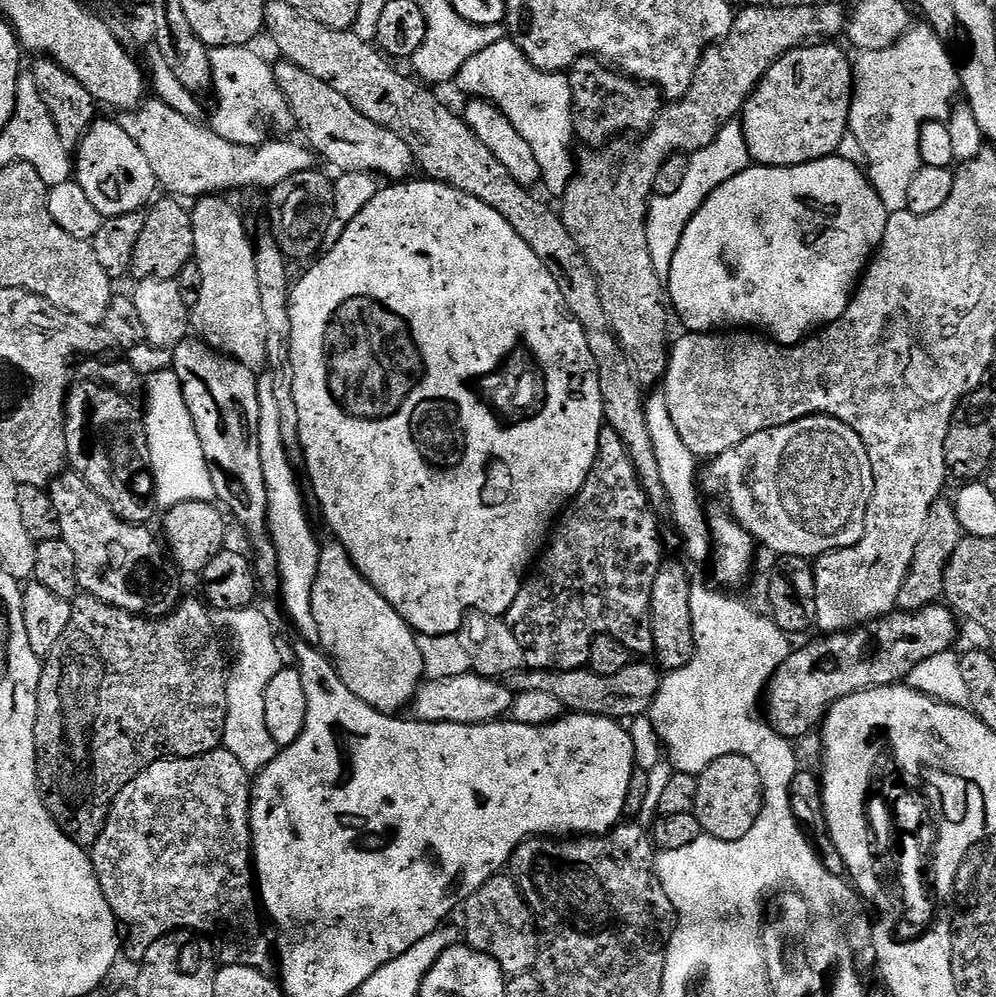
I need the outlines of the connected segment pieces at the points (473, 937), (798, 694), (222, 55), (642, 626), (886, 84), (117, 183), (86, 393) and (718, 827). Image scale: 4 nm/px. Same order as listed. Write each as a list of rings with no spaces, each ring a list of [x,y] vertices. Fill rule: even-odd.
[[[497,874],[491,876],[476,892],[473,896],[468,897],[463,901],[462,912],[464,908],[464,932],[468,935],[467,943],[472,946],[479,946],[481,949],[487,951],[489,956],[493,956],[496,961],[500,963],[501,972],[507,974],[509,977],[519,976],[521,972],[532,972],[536,967],[536,961],[540,954],[540,937],[536,931],[536,922],[532,918],[532,912],[528,909],[528,903],[524,901],[524,895],[520,892],[520,887],[516,884],[516,881],[512,879],[508,874]]]
[[[943,603],[929,604],[926,608],[915,610],[893,610],[887,616],[872,621],[867,626],[854,628],[846,632],[817,635],[817,640],[804,644],[800,649],[789,651],[782,666],[772,676],[766,689],[766,720],[780,736],[793,742],[799,736],[821,727],[828,709],[844,696],[849,696],[865,688],[881,688],[887,684],[899,684],[907,681],[910,670],[920,668],[927,660],[935,661],[952,644],[952,635],[956,628],[952,625],[954,613]]]
[[[242,44],[211,49],[211,87],[216,90],[216,109],[210,127],[223,140],[244,150],[256,149],[269,139],[264,112],[288,112],[288,101],[280,92],[273,65],[252,50]]]
[[[613,427],[600,428],[598,454],[582,490],[573,497],[549,540],[520,587],[518,598],[506,613],[518,646],[524,651],[524,664],[529,669],[546,668],[558,672],[583,668],[588,662],[588,646],[594,636],[610,636],[622,642],[629,653],[648,652],[654,646],[650,602],[654,578],[664,554],[660,532],[656,529],[657,513],[636,475],[636,467]]]
[[[931,27],[924,28],[922,44],[903,48],[903,43],[897,42],[886,50],[863,53],[854,64],[854,95],[846,120],[857,146],[868,159],[868,181],[889,214],[907,209],[910,182],[922,167],[920,129],[925,118],[944,118],[948,100],[958,96],[960,87],[947,45]]]
[[[104,118],[97,119],[91,130],[84,135],[79,148],[75,149],[74,180],[89,202],[105,218],[141,211],[158,192],[156,171],[150,166],[131,131],[125,125],[123,128]]]
[[[73,383],[68,389],[66,407],[68,412],[63,413],[64,433],[66,434],[66,446],[68,447],[68,464],[71,471],[77,472],[89,486],[98,493],[127,524],[147,525],[148,512],[140,505],[136,492],[132,489],[132,483],[136,480],[136,472],[145,471],[148,464],[148,438],[144,434],[144,421],[141,409],[136,409],[128,401],[125,393],[117,392],[99,383],[79,384]]]
[[[718,757],[706,766],[698,776],[698,798],[694,815],[700,823],[701,833],[713,840],[724,840],[727,844],[746,838],[758,822],[758,814],[764,805],[764,783],[758,766],[749,757]]]

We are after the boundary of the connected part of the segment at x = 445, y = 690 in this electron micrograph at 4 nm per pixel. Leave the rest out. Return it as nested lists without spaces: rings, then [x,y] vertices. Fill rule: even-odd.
[[[470,670],[454,678],[425,679],[415,689],[410,709],[415,719],[431,724],[486,724],[499,721],[503,712],[504,715],[511,713],[513,695],[513,689],[507,683]]]

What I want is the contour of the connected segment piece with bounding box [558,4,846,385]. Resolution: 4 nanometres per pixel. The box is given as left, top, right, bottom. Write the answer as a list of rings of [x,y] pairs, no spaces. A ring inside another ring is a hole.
[[[808,4],[801,8],[744,8],[741,12],[739,9],[732,21],[730,34],[704,51],[688,93],[662,108],[655,127],[639,137],[640,144],[627,144],[627,139],[616,138],[607,146],[585,151],[585,156],[579,157],[578,175],[570,181],[562,195],[564,205],[559,206],[558,213],[564,220],[566,230],[573,235],[581,252],[589,260],[600,284],[602,309],[609,319],[612,333],[620,343],[624,355],[628,357],[635,375],[645,385],[652,384],[655,380],[656,383],[663,381],[668,370],[670,351],[666,284],[654,270],[654,258],[650,258],[648,241],[648,206],[654,196],[658,170],[662,170],[662,166],[672,156],[691,154],[710,146],[710,142],[718,138],[720,131],[741,115],[744,101],[756,89],[756,83],[781,56],[807,44],[835,41],[836,35],[839,32],[841,35],[845,28],[845,17],[840,17],[840,8],[836,4],[816,4],[813,8]]]

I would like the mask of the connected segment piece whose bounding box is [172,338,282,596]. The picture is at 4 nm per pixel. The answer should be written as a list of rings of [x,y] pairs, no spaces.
[[[185,338],[175,345],[174,348],[175,356],[172,362],[172,368],[176,373],[178,382],[182,386],[182,394],[184,395],[184,401],[188,404],[188,409],[192,415],[192,421],[196,427],[196,433],[198,438],[202,442],[202,450],[204,456],[208,460],[208,469],[212,475],[212,481],[214,482],[214,490],[216,491],[216,500],[230,513],[232,516],[245,528],[246,531],[252,535],[252,548],[256,551],[256,560],[254,556],[254,571],[258,581],[258,588],[261,593],[264,592],[268,596],[272,596],[281,591],[282,581],[280,578],[280,556],[276,552],[276,547],[272,541],[271,536],[268,535],[268,499],[266,498],[266,478],[262,478],[262,450],[258,450],[258,422],[260,421],[260,384],[258,379],[256,380],[257,373],[253,369],[247,368],[239,364],[237,360],[233,360],[230,356],[225,356],[223,352],[218,352],[216,349],[211,348],[210,345],[204,343],[199,338]]]

